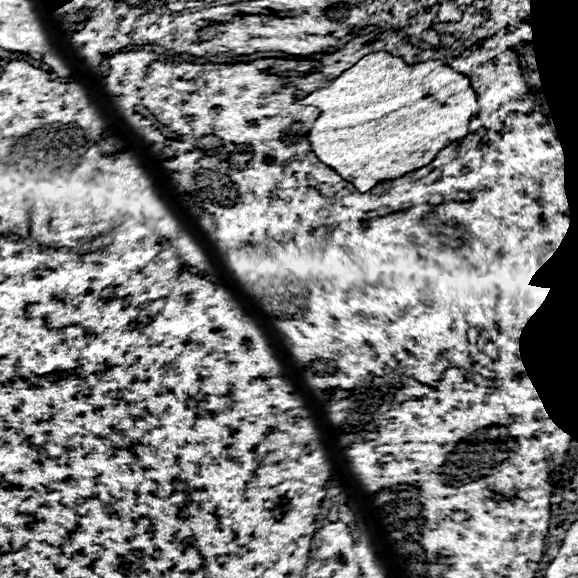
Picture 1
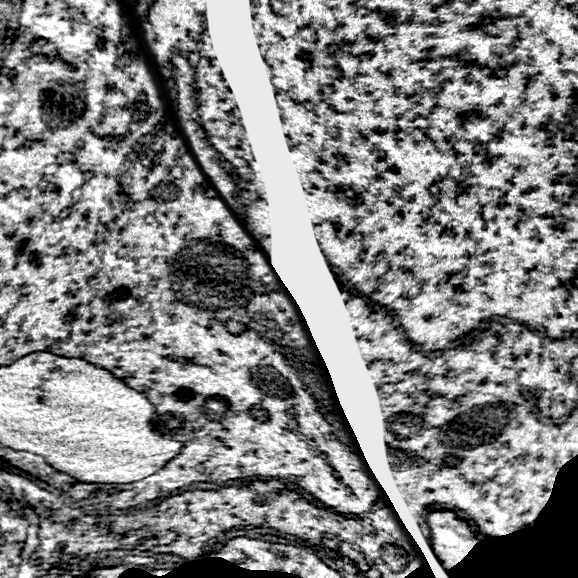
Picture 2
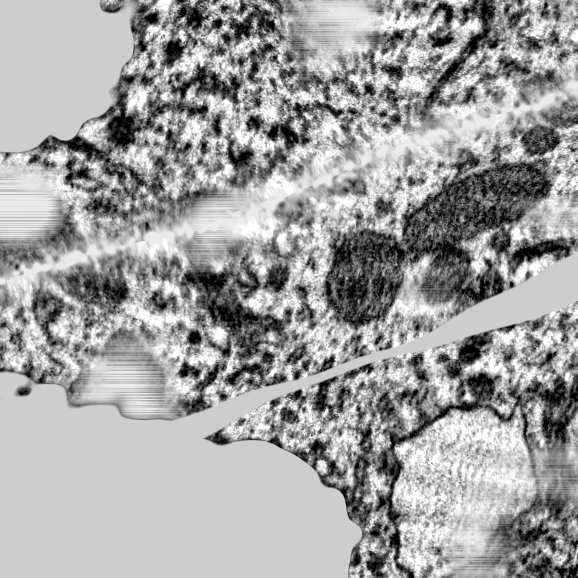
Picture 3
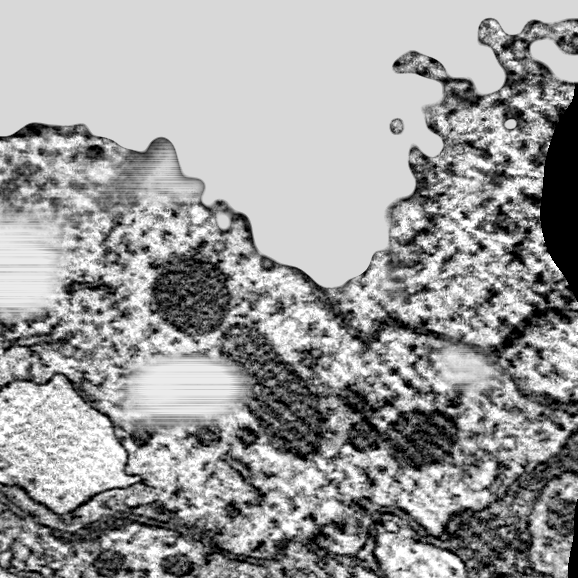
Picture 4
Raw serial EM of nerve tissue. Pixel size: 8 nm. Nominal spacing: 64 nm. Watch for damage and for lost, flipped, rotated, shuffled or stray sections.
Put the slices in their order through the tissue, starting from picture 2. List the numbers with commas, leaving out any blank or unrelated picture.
2, 1, 3, 4

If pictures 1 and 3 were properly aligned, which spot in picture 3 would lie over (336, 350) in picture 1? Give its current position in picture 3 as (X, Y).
(290, 308)

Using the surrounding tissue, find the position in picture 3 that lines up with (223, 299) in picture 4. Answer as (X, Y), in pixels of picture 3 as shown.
(378, 237)

